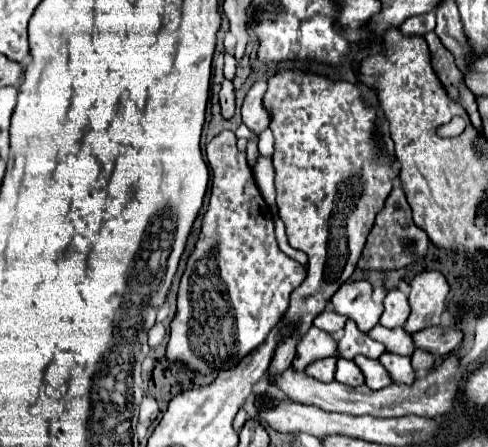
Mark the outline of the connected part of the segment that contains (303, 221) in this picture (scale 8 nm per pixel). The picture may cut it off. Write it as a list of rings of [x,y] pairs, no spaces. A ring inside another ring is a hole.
[[[283,70],[269,78],[265,108],[271,114],[275,136],[275,188],[277,208],[285,222],[293,248],[309,256],[307,278],[291,294],[289,308],[281,322],[301,322],[273,354],[267,376],[283,374],[297,352],[297,342],[313,326],[313,318],[327,308],[335,290],[347,282],[361,256],[375,214],[383,208],[391,192],[391,182],[399,174],[391,158],[379,156],[373,142],[377,112],[363,106],[359,86],[327,80],[301,70]],[[331,238],[331,246],[329,246]]]

